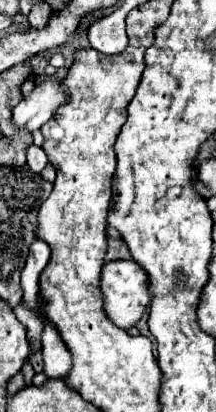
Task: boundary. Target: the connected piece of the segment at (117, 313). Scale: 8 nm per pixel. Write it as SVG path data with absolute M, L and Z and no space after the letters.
M110 261L102 267L106 315L122 329L134 327L150 303L148 277L136 261Z

